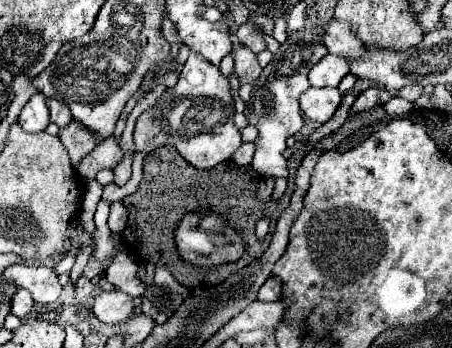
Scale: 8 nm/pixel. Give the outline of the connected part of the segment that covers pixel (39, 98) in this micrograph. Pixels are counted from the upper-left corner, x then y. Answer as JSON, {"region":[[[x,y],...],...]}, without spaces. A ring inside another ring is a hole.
{"region":[[[38,92],[22,108],[18,124],[22,126],[24,132],[38,134],[38,132],[44,132],[48,122],[50,122],[50,116],[48,116],[48,108],[46,108],[46,98]]]}

